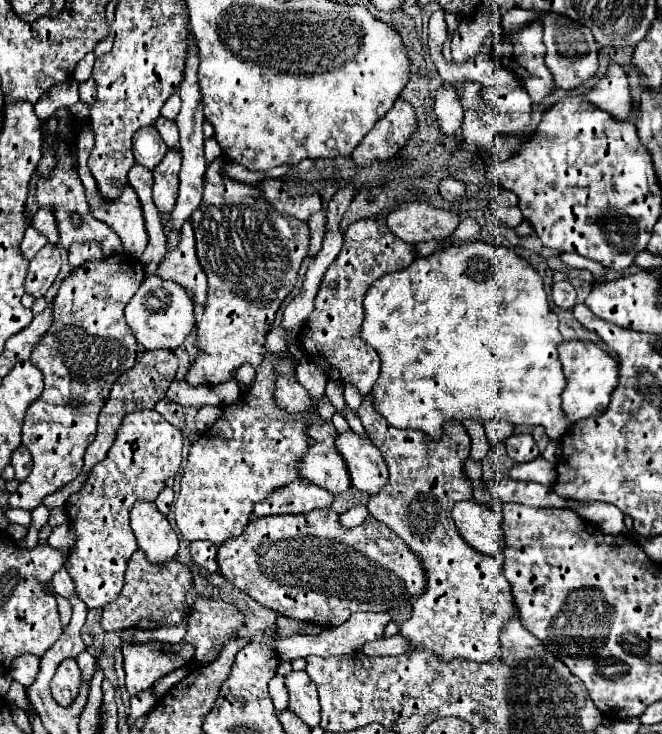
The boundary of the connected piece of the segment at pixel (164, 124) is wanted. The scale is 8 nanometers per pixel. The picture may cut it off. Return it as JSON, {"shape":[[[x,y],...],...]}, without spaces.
{"shape":[[[159,117],[157,123],[155,123],[155,127],[157,127],[161,139],[167,143],[167,147],[179,151],[179,131],[177,131],[175,121],[169,121],[165,117]]]}

